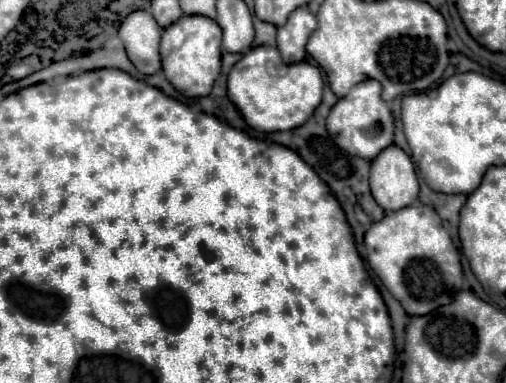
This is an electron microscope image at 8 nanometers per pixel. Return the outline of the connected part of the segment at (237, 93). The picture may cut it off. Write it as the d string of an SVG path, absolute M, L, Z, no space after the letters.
M273 46L251 48L229 72L229 98L239 106L247 124L259 132L293 130L313 114L321 102L323 78L321 70L309 62L285 64Z

